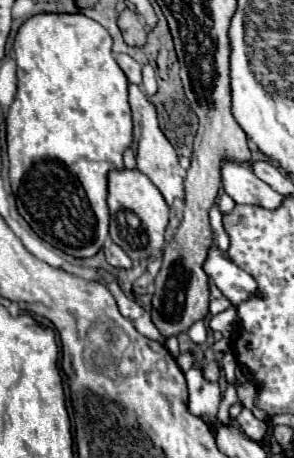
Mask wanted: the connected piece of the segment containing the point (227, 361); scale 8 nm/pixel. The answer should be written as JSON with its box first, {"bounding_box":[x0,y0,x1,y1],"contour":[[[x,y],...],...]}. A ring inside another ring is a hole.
{"bounding_box":[221,353,237,383],"contour":[[[223,353],[223,357],[221,357],[221,369],[225,371],[229,383],[235,381],[235,367],[237,367],[235,355],[233,355],[233,353]]]}

